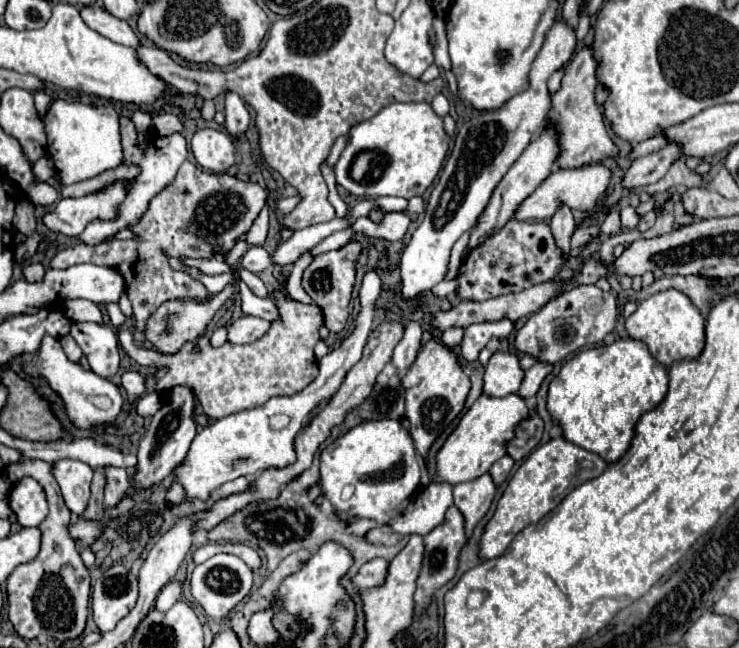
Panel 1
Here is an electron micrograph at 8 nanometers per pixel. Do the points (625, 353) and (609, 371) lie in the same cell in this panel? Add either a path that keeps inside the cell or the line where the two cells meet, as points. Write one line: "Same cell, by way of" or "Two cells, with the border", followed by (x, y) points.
Same cell, by way of (615, 371)

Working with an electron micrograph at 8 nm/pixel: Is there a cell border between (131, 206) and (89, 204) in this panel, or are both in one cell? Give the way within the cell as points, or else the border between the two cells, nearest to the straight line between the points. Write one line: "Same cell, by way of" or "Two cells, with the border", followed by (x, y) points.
Two cells, with the border (76, 240), (90, 221), (97, 218), (112, 220), (116, 217), (118, 205), (120, 205), (121, 200), (124, 200), (125, 197), (122, 181)

